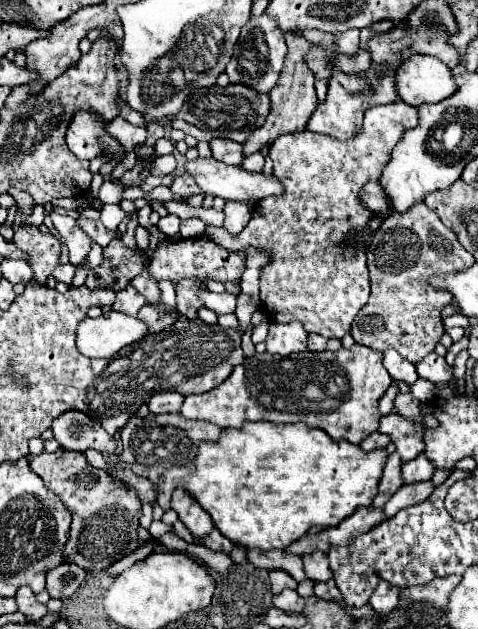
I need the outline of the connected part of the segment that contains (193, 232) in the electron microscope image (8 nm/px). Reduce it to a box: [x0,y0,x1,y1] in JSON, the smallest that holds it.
[180,218,206,238]

